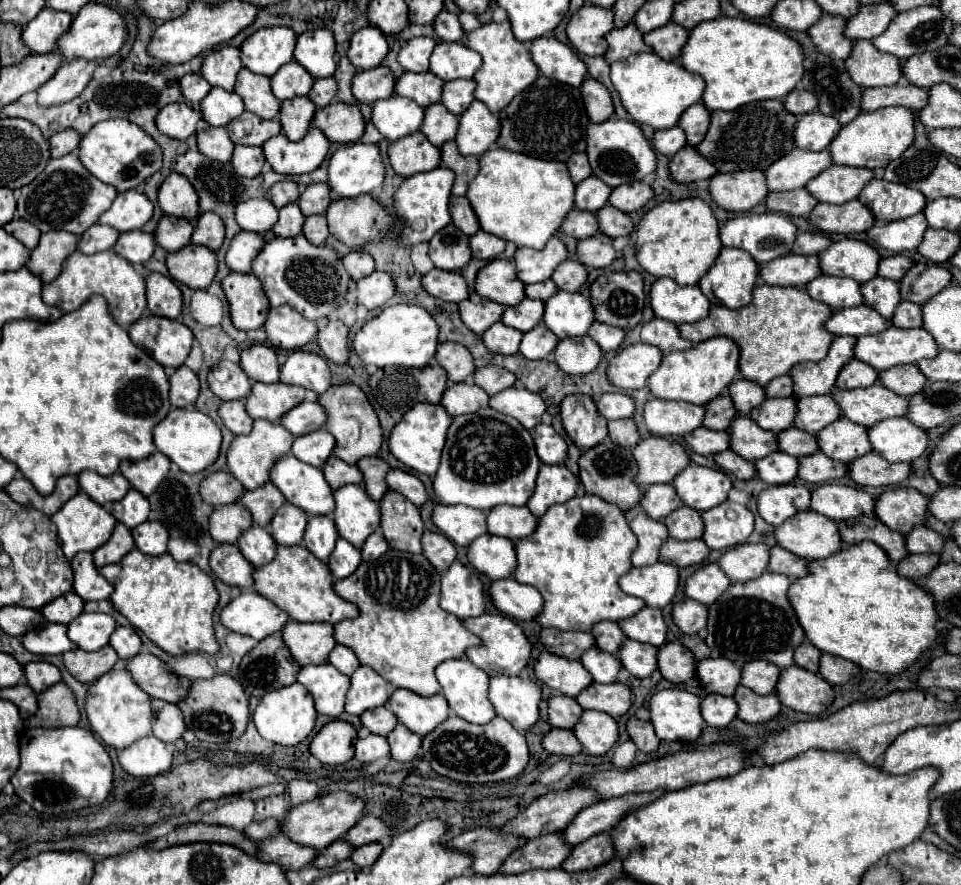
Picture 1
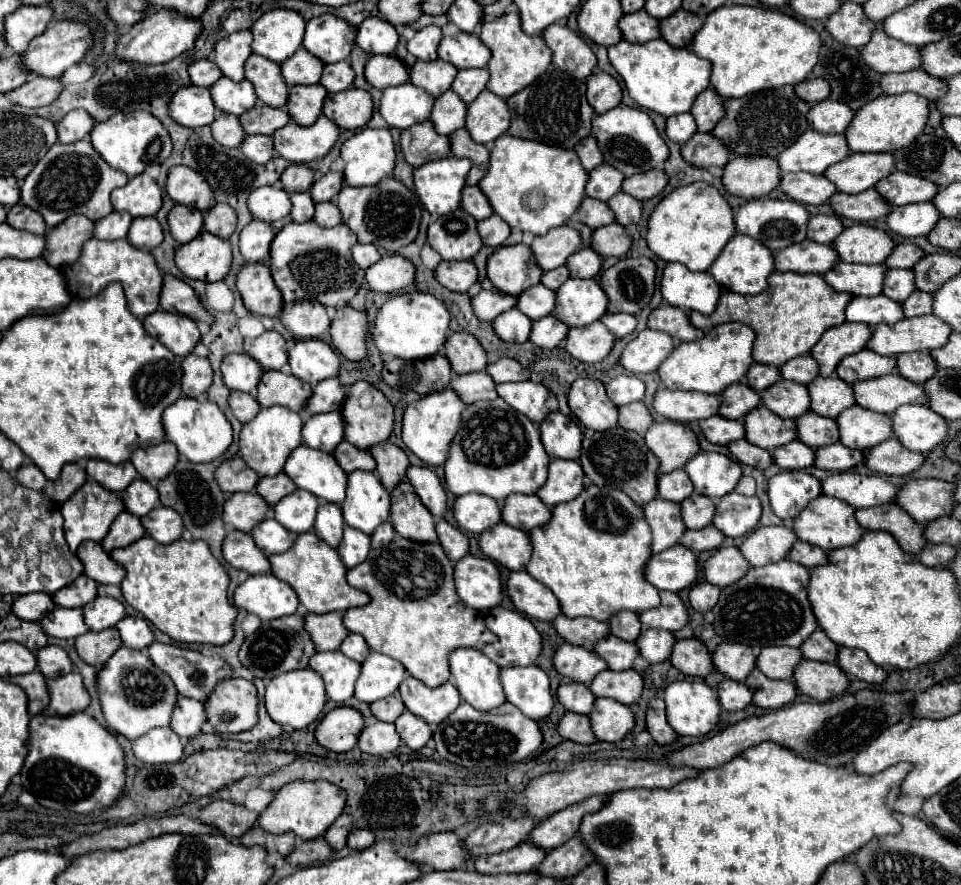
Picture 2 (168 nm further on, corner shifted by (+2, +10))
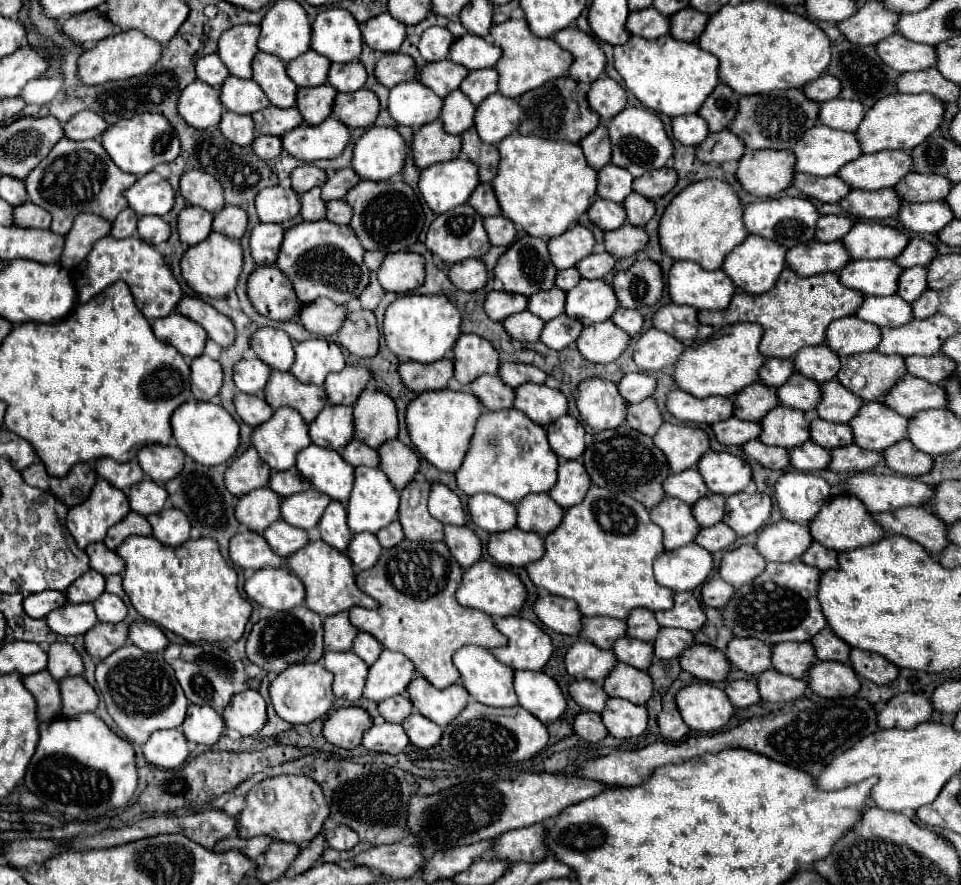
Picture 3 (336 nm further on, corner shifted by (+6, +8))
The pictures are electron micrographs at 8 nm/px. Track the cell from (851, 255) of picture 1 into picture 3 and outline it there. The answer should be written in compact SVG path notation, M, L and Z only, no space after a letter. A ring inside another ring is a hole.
M857 222L843 238L851 260L861 258L897 258L897 254L907 246L909 238L889 226L877 222Z

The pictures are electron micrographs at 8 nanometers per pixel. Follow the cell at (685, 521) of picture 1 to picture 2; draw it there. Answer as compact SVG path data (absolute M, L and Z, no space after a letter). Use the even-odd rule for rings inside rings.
M693 492L689 500L681 502L683 510L683 520L689 530L699 530L705 528L713 522L713 512L715 512L715 502L699 492Z

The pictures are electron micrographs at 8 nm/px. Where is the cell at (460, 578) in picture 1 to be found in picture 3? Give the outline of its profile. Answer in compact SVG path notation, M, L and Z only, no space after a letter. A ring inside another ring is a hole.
M487 560L475 562L467 570L463 570L463 580L461 580L461 586L457 590L457 602L461 606L481 610L481 612L485 612L489 616L495 616L495 618L517 614L521 604L525 602L525 596L527 596L525 586L521 584L521 580L515 574L511 574L505 568L501 568L497 564L491 564Z

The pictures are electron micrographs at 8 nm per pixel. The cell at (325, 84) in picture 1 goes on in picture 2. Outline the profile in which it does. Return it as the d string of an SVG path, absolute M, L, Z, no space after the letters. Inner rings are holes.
M335 62L335 64L325 64L323 68L323 78L321 84L327 88L327 92L343 92L353 86L355 72L349 62Z

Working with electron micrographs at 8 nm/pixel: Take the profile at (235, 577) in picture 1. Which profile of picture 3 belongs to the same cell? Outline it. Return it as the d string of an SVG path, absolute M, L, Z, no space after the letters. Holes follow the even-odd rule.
M241 530L237 532L231 542L229 542L229 558L235 566L239 568L251 568L251 570L261 570L261 568L279 568L281 558L273 554L265 538L257 532L251 530Z

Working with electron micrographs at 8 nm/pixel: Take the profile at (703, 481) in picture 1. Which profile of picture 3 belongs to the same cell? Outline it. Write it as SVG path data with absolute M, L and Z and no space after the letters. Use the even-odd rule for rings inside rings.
M707 452L697 462L707 490L743 490L751 482L751 466L729 452Z

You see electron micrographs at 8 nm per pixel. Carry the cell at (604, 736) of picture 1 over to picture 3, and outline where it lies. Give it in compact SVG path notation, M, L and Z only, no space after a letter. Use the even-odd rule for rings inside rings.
M609 698L601 712L601 720L611 736L633 738L647 728L647 710L645 706L625 702L623 698Z

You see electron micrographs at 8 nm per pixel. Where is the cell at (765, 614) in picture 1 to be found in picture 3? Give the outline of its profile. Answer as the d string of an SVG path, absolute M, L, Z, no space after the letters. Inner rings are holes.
M801 560L775 564L769 562L765 570L753 580L735 590L731 600L723 606L723 624L733 632L733 636L757 638L765 644L779 642L807 642L813 634L821 632L827 622L821 614L817 602L817 584L821 572ZM763 636L811 636L805 640L791 638L763 638Z

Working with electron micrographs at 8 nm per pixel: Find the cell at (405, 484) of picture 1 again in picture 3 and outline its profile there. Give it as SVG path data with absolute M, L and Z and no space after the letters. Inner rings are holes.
M433 482L429 490L429 514L443 524L463 526L467 522L459 496L439 482Z

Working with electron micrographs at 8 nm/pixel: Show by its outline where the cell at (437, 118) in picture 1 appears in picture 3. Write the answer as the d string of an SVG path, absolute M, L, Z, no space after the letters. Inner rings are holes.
M453 90L449 96L443 98L441 122L445 132L461 134L469 130L473 126L473 114L475 114L475 106L461 90Z

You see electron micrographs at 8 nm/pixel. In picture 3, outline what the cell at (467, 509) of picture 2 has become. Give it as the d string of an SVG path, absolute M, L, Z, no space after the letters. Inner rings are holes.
M475 494L467 502L469 520L487 530L487 532L501 532L511 530L517 522L515 504L509 504L493 494Z

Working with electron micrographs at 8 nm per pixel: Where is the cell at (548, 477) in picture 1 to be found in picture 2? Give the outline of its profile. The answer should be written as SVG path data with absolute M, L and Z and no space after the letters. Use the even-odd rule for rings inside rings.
M551 460L549 464L549 478L545 488L537 492L537 496L549 506L557 506L577 498L583 490L583 470L581 464L575 460Z

